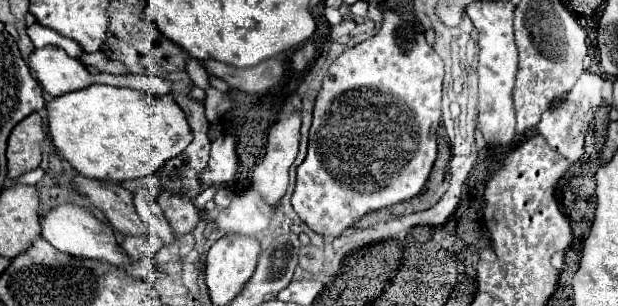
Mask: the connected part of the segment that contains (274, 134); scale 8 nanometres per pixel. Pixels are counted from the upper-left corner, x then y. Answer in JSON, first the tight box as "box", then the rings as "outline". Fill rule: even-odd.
{"box":[251,112,301,206],"outline":[[[293,112],[291,116],[281,116],[269,130],[269,140],[267,140],[267,154],[263,158],[263,162],[253,170],[251,176],[251,186],[253,190],[257,190],[261,194],[261,198],[271,206],[279,206],[281,198],[287,192],[287,184],[289,184],[289,168],[297,156],[297,148],[299,148],[299,126],[301,126],[301,114]]]}

